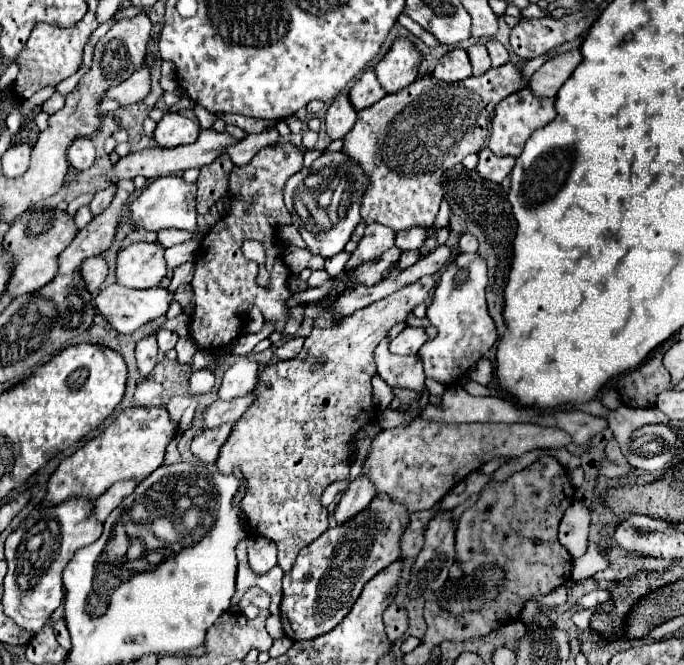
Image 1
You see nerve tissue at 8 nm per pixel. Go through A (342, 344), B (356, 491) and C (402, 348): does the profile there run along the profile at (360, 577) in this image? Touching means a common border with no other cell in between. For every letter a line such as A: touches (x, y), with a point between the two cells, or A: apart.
A: touches (304, 548)
B: touches (359, 511)
C: apart

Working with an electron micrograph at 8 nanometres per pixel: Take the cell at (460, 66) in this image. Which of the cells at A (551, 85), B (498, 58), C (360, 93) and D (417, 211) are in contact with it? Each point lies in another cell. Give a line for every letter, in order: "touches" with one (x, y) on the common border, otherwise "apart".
A: apart
B: apart
C: apart
D: touches (448, 81)

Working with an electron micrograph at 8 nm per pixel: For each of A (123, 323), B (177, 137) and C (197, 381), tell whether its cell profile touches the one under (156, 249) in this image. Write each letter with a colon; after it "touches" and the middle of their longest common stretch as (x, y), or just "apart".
A: touches (136, 288)
B: apart
C: apart

